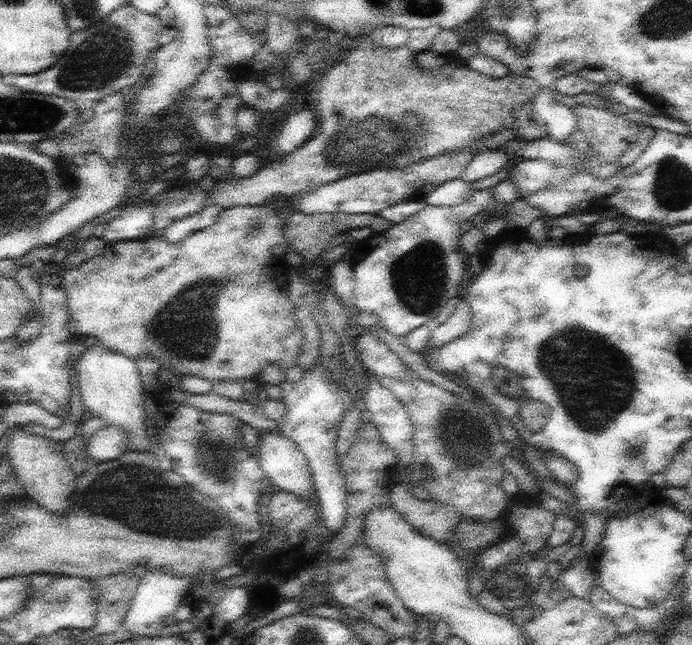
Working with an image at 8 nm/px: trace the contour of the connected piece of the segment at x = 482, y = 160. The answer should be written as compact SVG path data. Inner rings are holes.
M486 150L476 154L472 158L472 162L468 163L462 180L476 183L479 180L490 177L496 173L499 173L505 167L511 156L508 156L504 150Z

